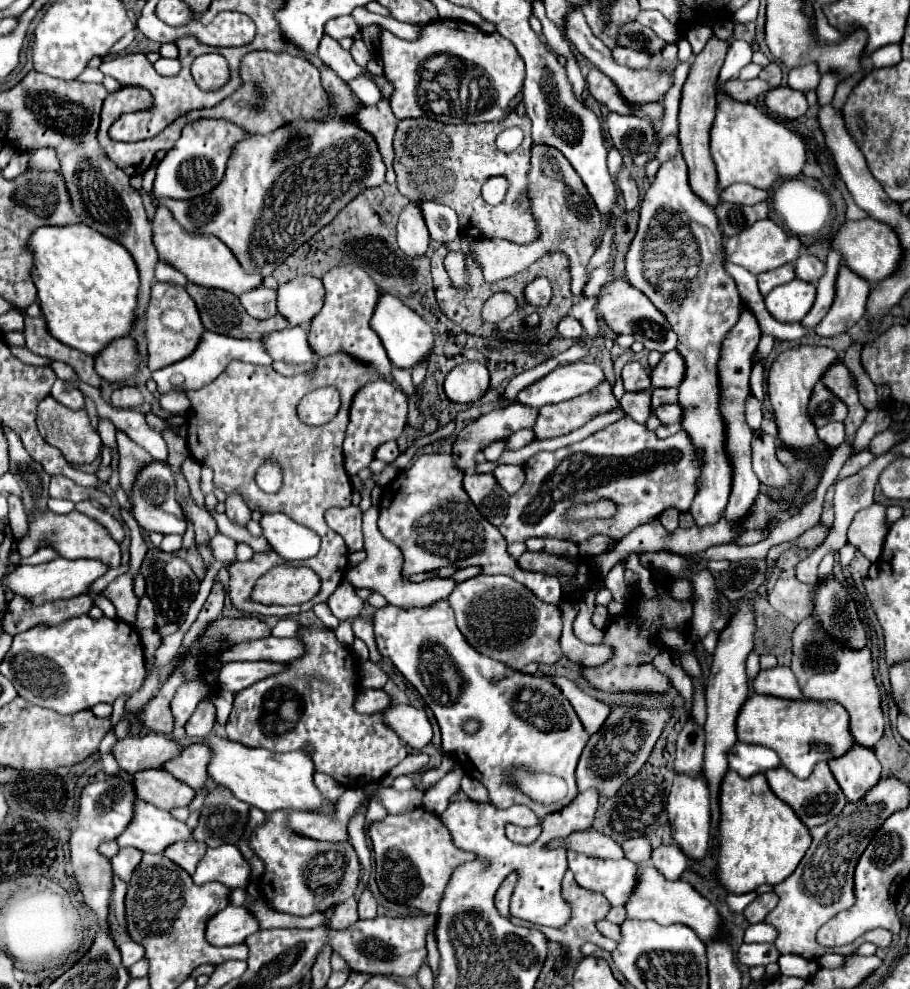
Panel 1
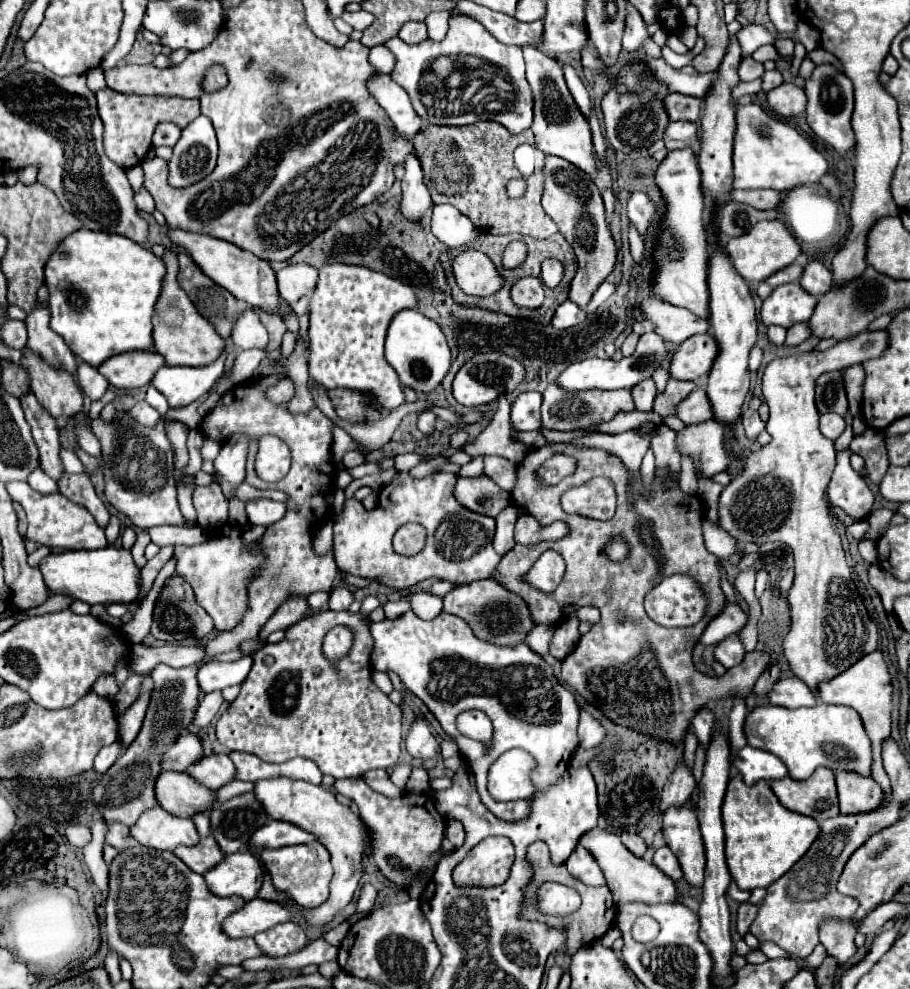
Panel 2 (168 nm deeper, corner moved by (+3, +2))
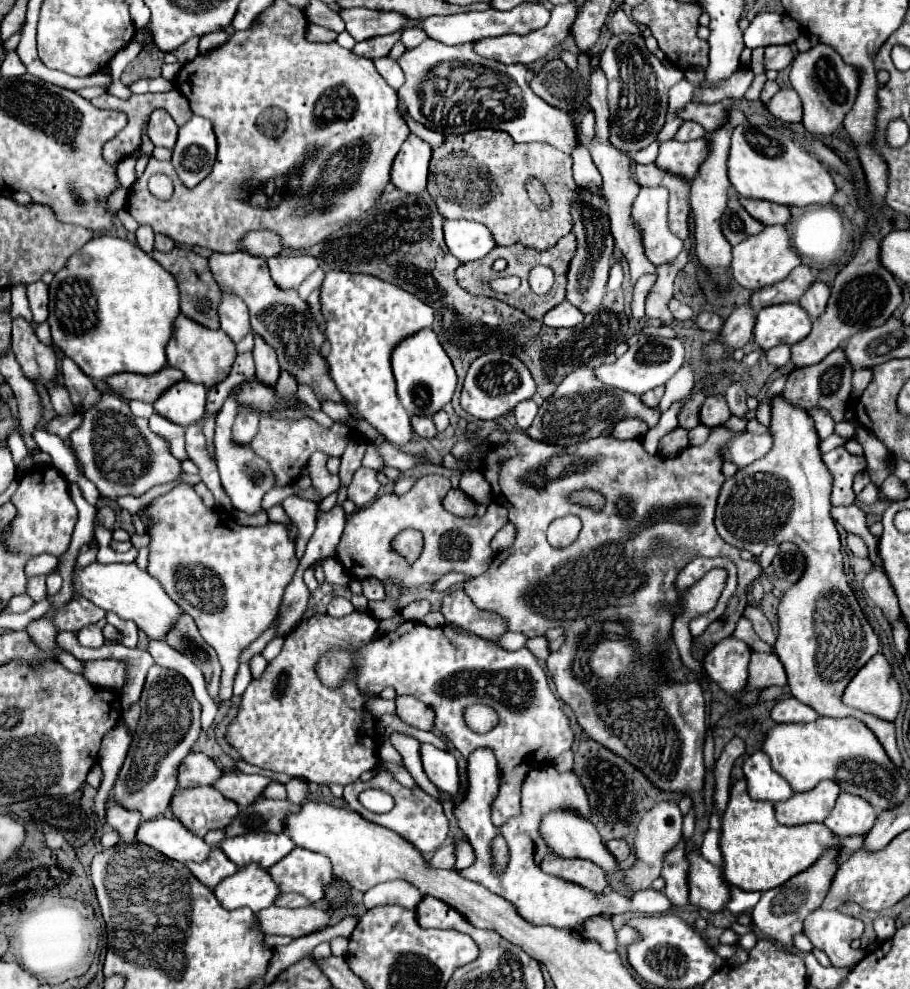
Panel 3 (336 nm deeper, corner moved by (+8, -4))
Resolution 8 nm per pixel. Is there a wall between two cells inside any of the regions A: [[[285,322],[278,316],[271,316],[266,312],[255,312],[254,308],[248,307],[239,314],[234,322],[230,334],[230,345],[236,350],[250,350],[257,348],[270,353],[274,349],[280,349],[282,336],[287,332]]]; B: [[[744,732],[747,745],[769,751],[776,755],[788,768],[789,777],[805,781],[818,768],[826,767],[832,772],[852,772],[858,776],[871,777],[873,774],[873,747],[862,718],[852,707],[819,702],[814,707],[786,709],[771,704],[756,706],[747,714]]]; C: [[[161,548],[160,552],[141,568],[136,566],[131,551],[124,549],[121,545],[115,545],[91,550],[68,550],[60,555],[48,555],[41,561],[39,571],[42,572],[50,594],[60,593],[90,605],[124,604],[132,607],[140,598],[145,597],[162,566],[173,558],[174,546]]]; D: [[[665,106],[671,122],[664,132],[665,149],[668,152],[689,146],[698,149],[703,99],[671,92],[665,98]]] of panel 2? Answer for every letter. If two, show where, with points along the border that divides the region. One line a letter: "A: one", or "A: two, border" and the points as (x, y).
A: two, border (258, 312), (259, 320), (268, 335), (268, 340), (263, 349)
B: one
C: two, border (141, 568), (140, 583), (141, 597)
D: two, border (671, 122), (674, 120), (689, 120), (698, 124)

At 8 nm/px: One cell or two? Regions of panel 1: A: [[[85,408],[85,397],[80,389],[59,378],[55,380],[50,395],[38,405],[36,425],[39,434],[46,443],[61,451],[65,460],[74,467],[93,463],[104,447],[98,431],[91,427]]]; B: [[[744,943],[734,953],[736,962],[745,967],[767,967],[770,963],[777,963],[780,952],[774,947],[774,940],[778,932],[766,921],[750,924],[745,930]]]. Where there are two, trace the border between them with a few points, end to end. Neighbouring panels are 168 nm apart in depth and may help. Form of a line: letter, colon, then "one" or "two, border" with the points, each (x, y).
A: two, border (50, 395), (60, 404), (70, 409), (84, 410)
B: two, border (744, 943), (759, 942), (773, 943)

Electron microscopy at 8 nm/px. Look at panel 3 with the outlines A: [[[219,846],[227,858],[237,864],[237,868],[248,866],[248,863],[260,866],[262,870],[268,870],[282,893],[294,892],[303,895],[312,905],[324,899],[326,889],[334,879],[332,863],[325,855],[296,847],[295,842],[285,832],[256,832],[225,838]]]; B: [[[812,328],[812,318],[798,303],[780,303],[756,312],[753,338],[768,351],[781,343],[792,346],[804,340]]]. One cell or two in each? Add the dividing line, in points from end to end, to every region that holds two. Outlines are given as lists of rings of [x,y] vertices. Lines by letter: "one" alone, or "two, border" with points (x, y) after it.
A: two, border (296, 847), (281, 858), (267, 869)
B: one

